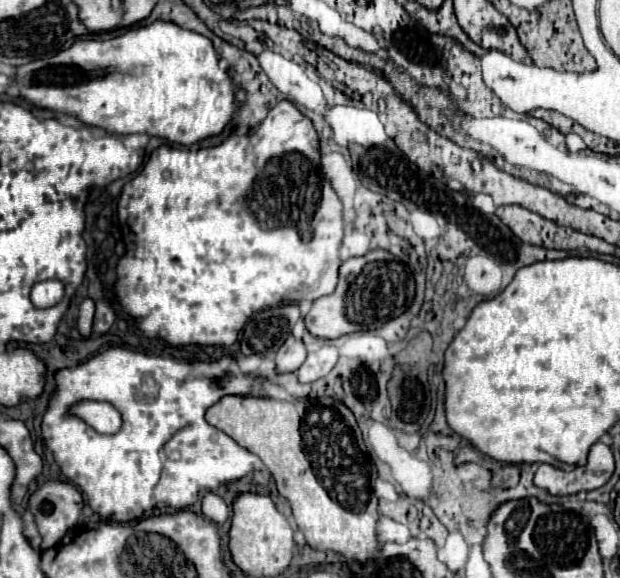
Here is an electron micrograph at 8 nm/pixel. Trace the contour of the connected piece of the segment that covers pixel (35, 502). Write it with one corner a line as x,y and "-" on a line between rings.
49,480
29,498
29,510
35,516
43,538
41,550
53,548
63,534
77,522
83,498
73,484

